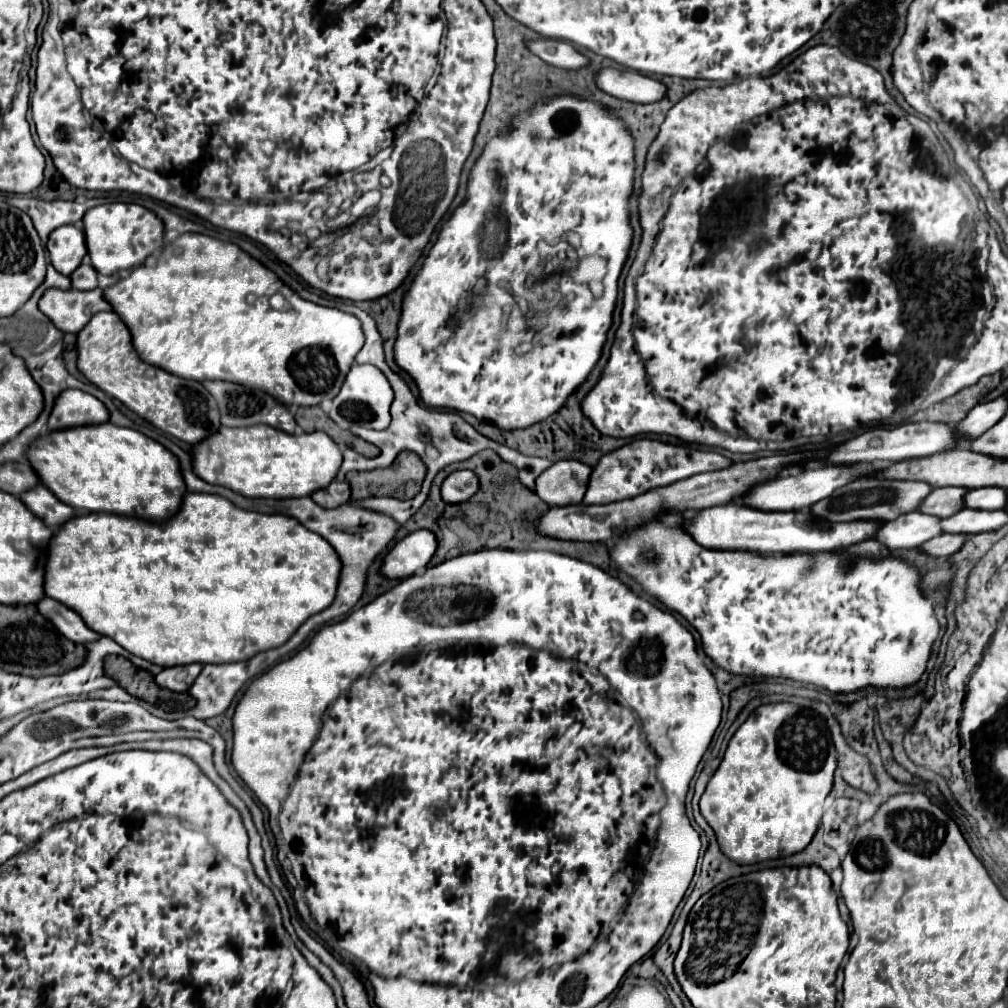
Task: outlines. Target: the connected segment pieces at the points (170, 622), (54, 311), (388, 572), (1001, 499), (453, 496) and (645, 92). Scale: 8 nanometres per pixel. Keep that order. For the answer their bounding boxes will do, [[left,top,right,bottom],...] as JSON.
[[45,492,341,666],[39,288,109,334],[381,530,437,578],[965,486,1007,510],[443,470,479,504],[597,68,667,104]]

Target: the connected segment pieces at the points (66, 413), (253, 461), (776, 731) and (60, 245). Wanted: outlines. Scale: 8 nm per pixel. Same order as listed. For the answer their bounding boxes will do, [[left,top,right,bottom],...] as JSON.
[[47,390,109,432],[193,426,341,498],[701,704,837,864],[47,226,87,276]]

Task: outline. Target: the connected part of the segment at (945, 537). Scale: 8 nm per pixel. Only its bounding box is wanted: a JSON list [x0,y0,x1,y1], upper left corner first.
[923,534,967,556]

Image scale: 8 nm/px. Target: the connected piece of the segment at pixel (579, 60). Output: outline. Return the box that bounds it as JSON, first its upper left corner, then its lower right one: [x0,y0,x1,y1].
[527,40,589,70]

